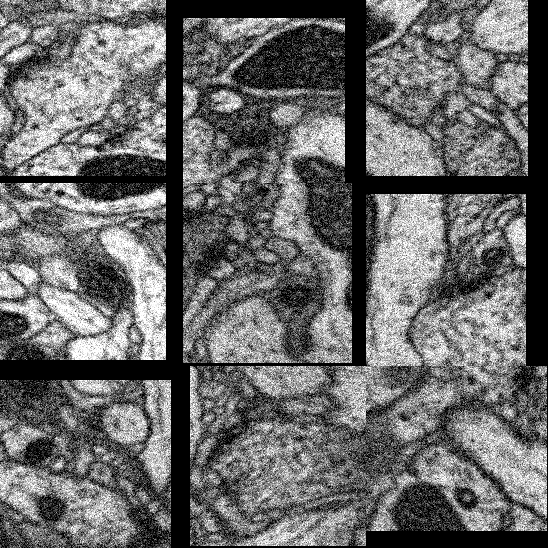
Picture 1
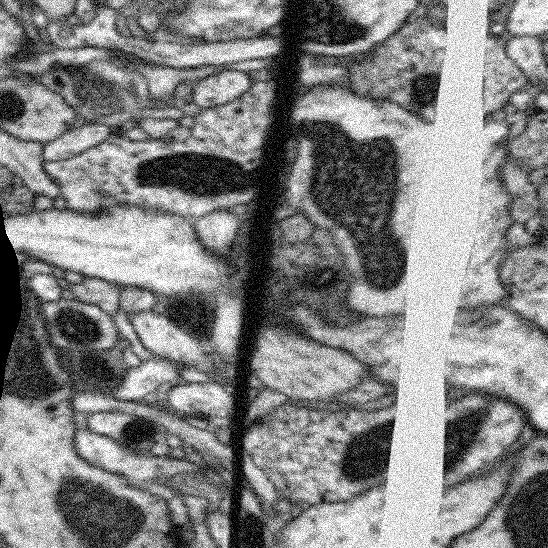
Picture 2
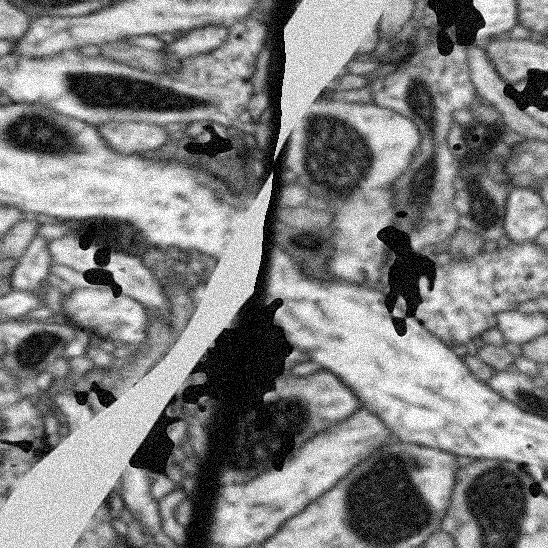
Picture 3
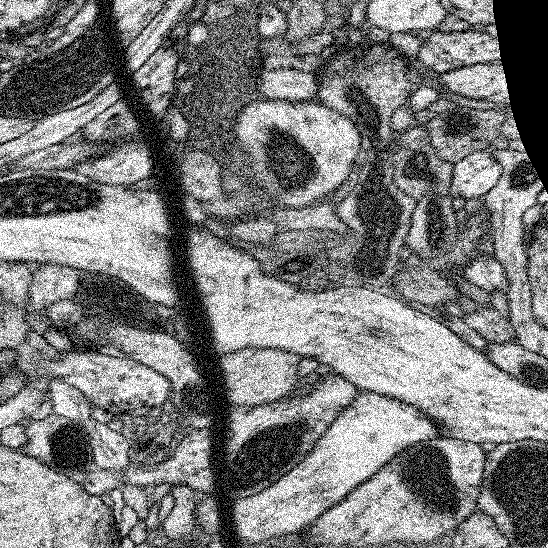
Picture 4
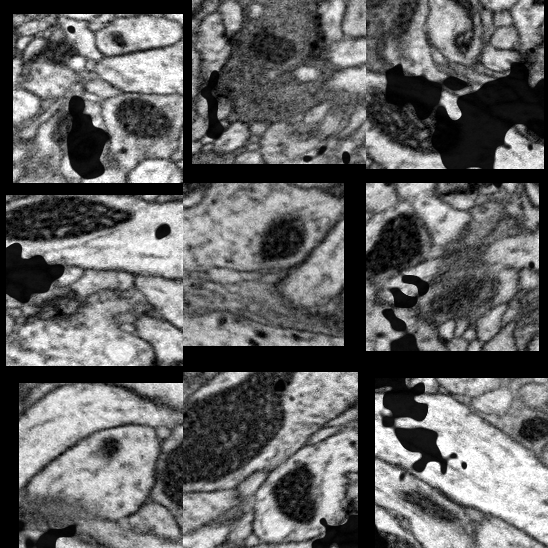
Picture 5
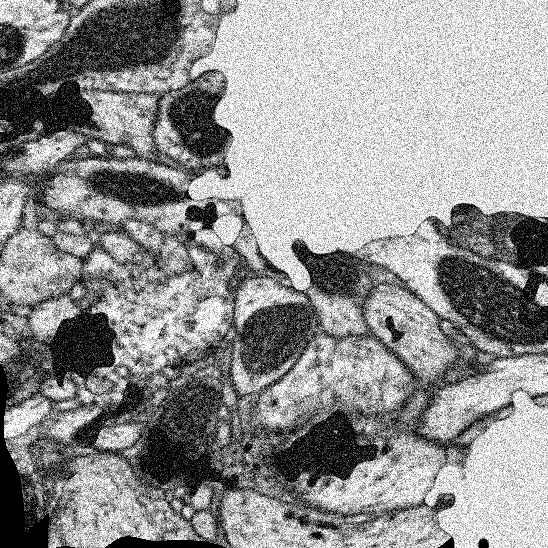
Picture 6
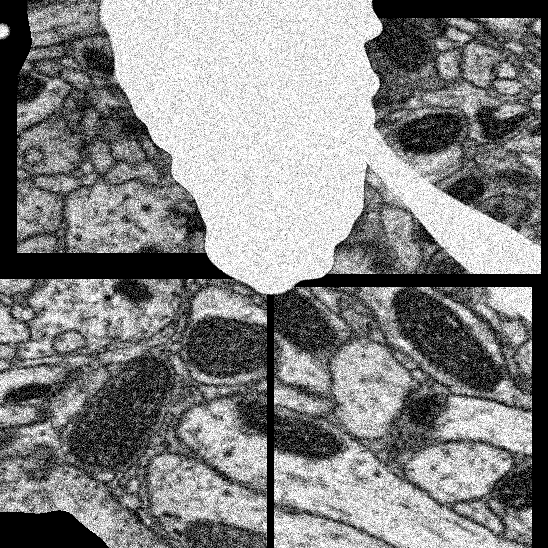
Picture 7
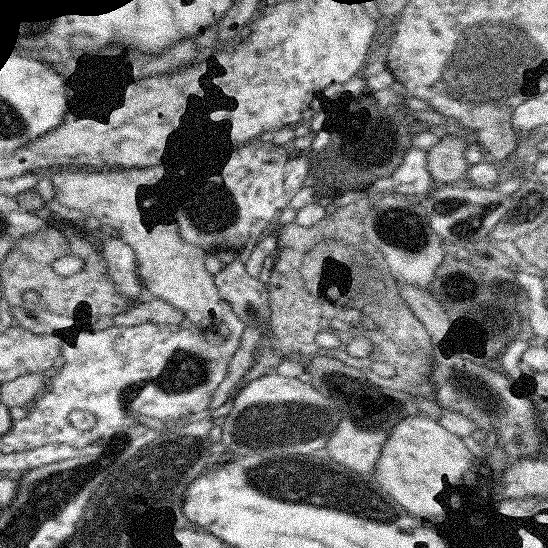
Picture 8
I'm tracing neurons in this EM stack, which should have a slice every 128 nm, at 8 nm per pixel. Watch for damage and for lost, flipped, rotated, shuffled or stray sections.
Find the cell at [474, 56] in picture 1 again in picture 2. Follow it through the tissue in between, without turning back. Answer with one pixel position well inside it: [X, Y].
[528, 51]

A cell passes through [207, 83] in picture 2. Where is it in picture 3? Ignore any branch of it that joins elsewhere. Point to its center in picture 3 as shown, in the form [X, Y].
[199, 41]

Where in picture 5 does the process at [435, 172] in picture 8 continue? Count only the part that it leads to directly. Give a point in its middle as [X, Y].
[364, 15]

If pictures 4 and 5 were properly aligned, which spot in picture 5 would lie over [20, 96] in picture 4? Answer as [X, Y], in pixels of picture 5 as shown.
[195, 452]

